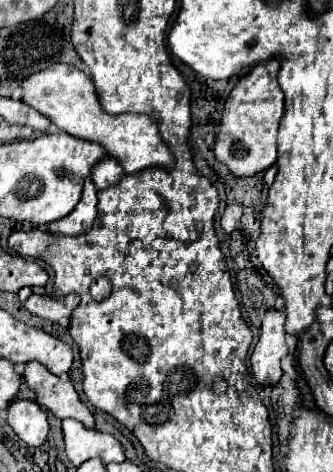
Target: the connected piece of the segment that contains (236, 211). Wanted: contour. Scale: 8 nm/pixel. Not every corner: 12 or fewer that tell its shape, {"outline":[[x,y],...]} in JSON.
{"outline":[[228,205],[222,215],[222,229],[232,233],[240,223],[244,207]]}

